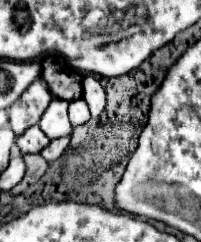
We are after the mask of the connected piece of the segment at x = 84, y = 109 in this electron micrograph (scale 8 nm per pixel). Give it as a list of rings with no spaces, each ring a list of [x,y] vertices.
[[[72,100],[68,112],[70,112],[70,122],[72,122],[74,126],[84,124],[84,122],[90,120],[90,112],[88,112],[88,106],[86,106],[84,100]]]

